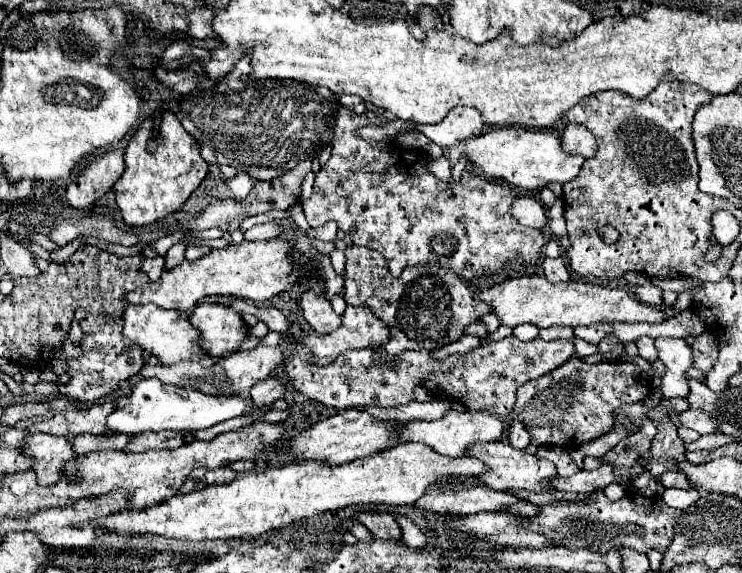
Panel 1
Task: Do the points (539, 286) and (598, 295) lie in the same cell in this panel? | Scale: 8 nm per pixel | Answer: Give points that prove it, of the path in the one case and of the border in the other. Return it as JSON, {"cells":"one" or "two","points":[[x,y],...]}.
{"cells":"one","points":[[552,294]]}

